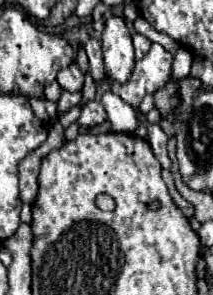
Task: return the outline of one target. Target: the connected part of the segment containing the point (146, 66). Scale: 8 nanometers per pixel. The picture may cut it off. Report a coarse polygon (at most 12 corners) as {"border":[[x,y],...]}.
{"border":[[153,44],[127,84],[111,92],[131,106],[169,80],[173,56]]}

